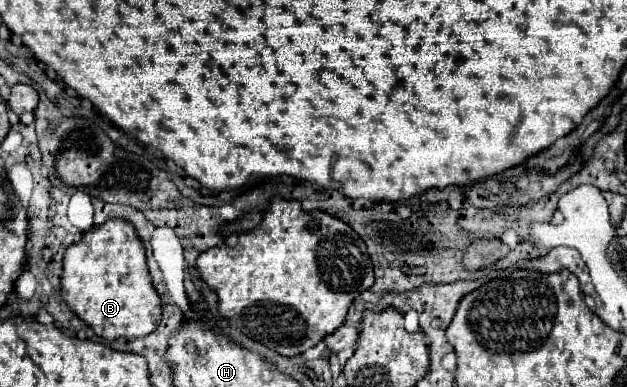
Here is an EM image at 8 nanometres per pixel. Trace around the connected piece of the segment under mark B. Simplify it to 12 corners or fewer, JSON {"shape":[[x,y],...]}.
{"shape":[[109,219],[63,255],[63,301],[99,337],[161,321],[145,245]]}

